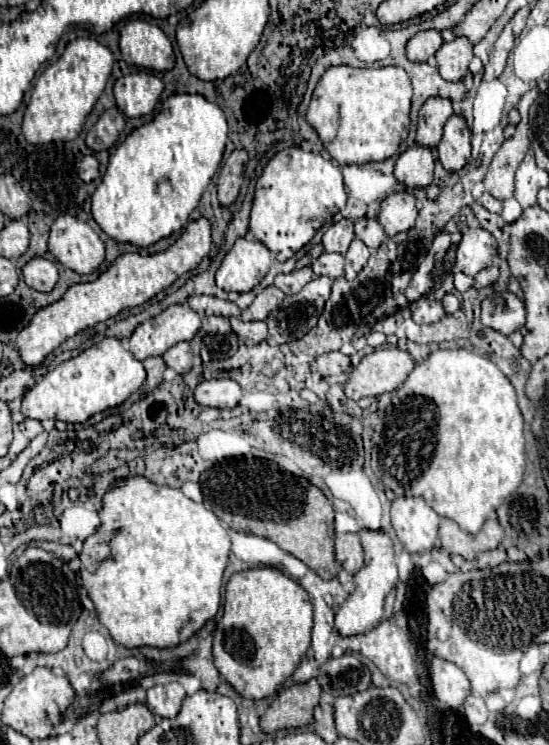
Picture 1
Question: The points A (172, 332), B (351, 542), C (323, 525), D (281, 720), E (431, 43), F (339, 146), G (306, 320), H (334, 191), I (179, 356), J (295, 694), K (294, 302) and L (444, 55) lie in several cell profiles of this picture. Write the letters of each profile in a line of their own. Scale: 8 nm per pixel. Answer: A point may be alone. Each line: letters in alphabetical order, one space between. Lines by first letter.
A
B
C
D J
E
F
G K
H
I
L

